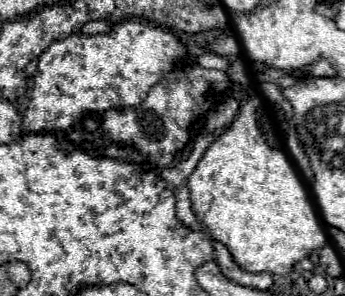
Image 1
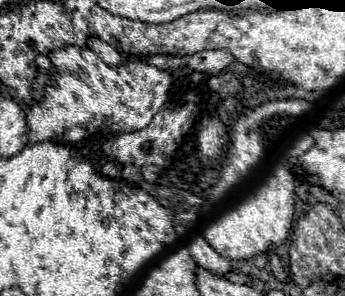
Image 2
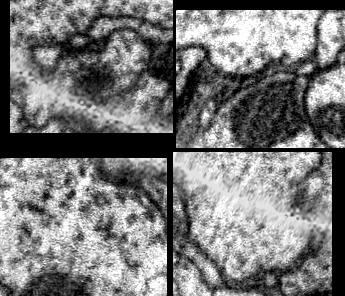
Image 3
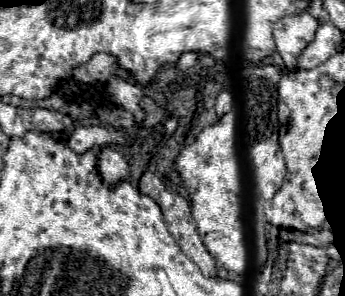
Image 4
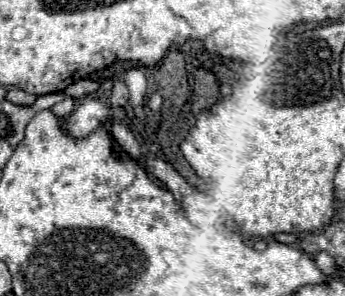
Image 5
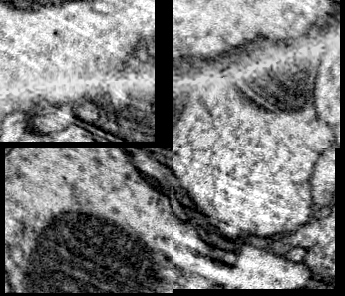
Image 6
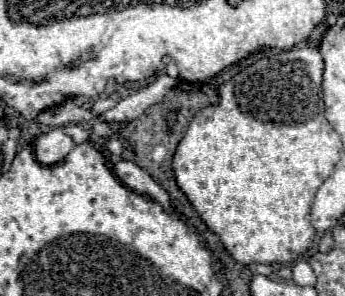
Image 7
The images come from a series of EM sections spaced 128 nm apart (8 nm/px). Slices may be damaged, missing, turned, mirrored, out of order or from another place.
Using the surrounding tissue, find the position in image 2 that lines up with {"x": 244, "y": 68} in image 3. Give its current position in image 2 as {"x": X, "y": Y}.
{"x": 267, "y": 81}

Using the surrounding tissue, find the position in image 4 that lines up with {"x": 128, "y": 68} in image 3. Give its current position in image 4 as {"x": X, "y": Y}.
{"x": 126, "y": 95}

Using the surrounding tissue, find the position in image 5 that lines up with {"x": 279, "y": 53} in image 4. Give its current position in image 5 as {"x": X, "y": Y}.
{"x": 344, "y": 18}

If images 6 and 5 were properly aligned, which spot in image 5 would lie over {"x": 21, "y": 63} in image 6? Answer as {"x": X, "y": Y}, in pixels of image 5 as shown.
{"x": 53, "y": 63}

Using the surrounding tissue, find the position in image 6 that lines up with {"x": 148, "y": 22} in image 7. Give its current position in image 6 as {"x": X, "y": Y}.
{"x": 116, "y": 6}

